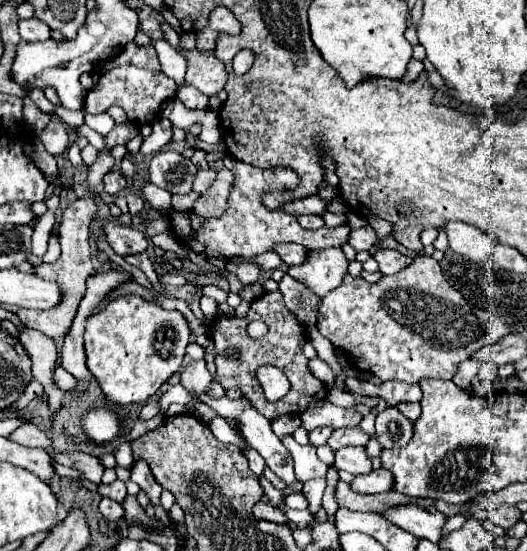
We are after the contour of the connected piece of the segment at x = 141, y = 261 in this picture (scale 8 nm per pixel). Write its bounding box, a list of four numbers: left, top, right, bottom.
[124,252,160,288]

